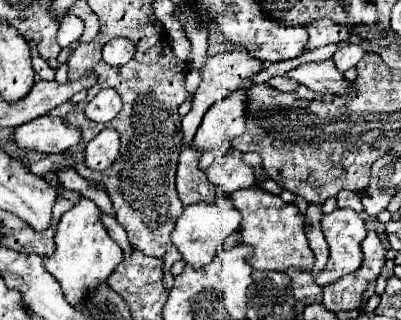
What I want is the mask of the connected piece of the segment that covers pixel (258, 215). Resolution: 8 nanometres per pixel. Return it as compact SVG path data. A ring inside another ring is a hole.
M242 188L230 194L232 204L240 210L242 222L242 244L254 248L248 262L254 270L280 270L286 272L288 268L312 268L314 266L314 252L308 246L304 234L304 216L298 212L294 204L284 202L280 196L272 196L262 188Z

